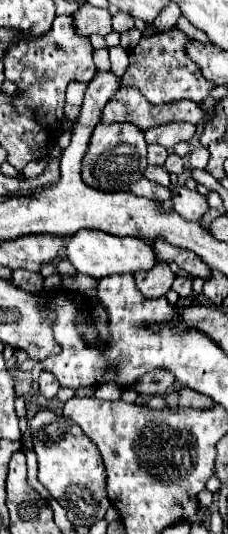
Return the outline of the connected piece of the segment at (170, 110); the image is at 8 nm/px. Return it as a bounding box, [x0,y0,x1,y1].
[100,87,204,131]

